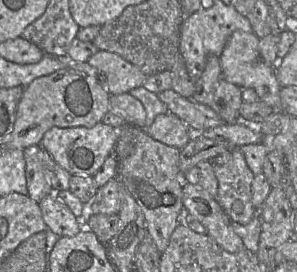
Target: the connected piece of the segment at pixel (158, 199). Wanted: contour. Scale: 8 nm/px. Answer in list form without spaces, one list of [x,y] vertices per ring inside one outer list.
[[[146,131],[129,156],[117,162],[117,177],[141,208],[146,233],[153,239],[157,250],[163,253],[170,237],[180,223],[182,203],[182,175],[179,171],[180,150],[154,140]]]

